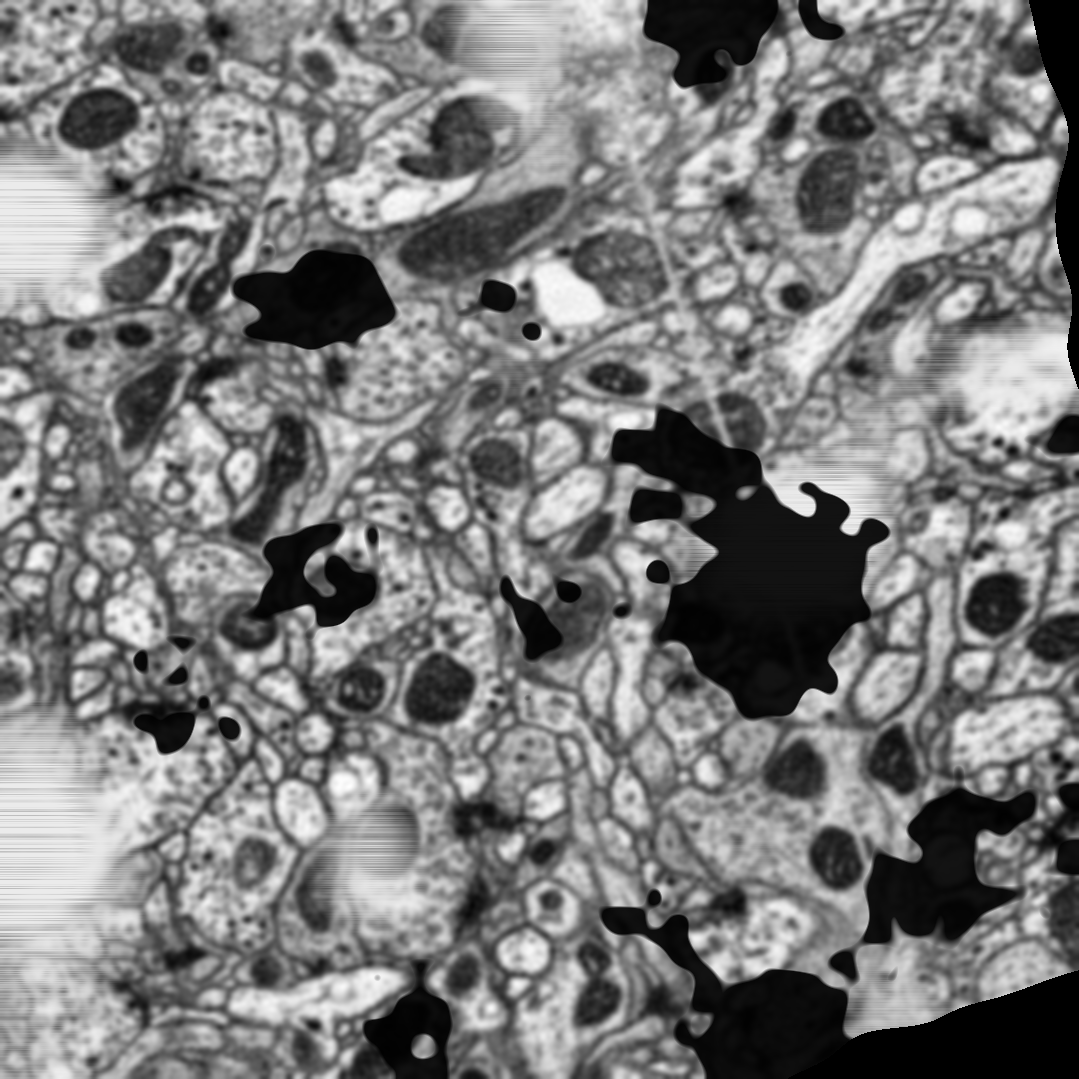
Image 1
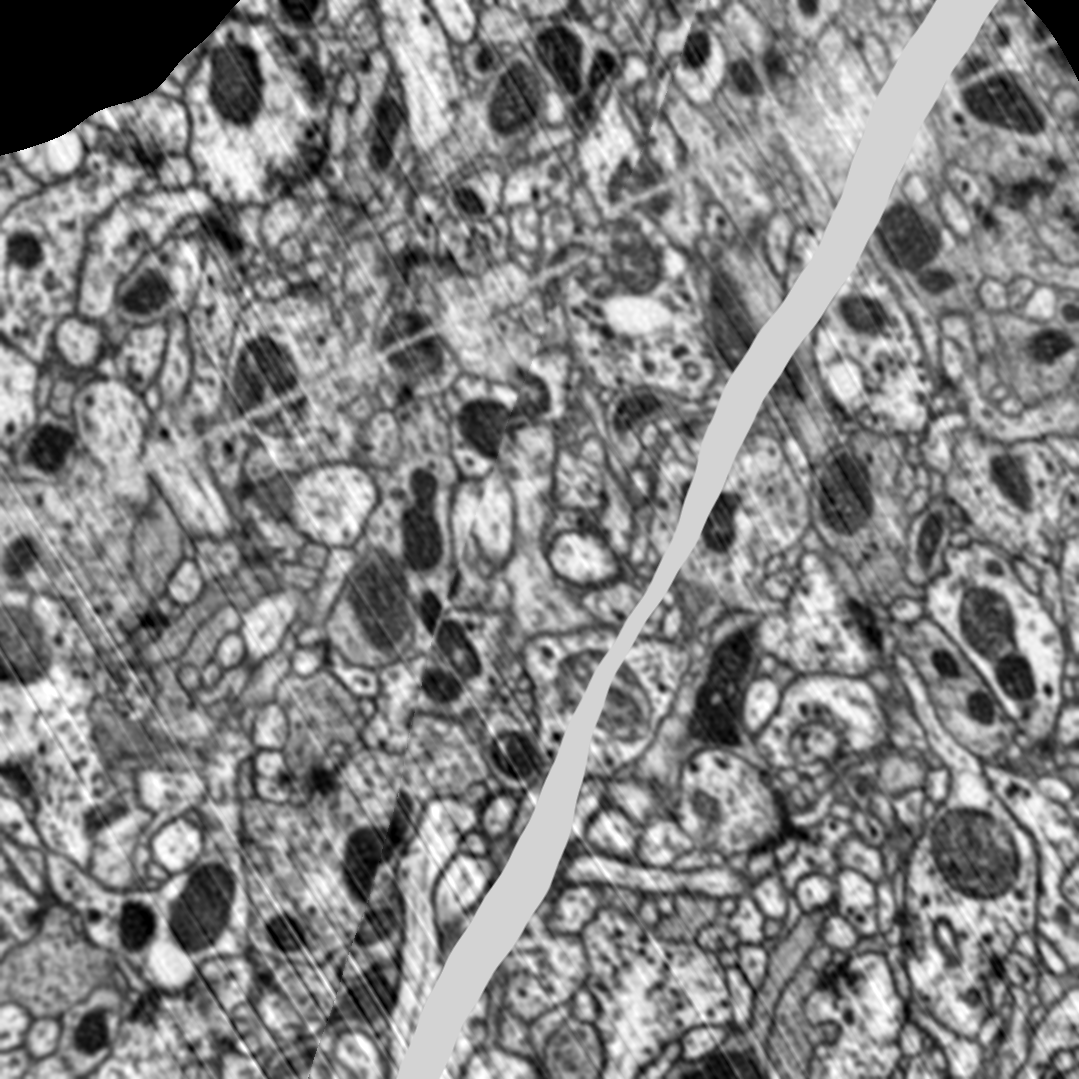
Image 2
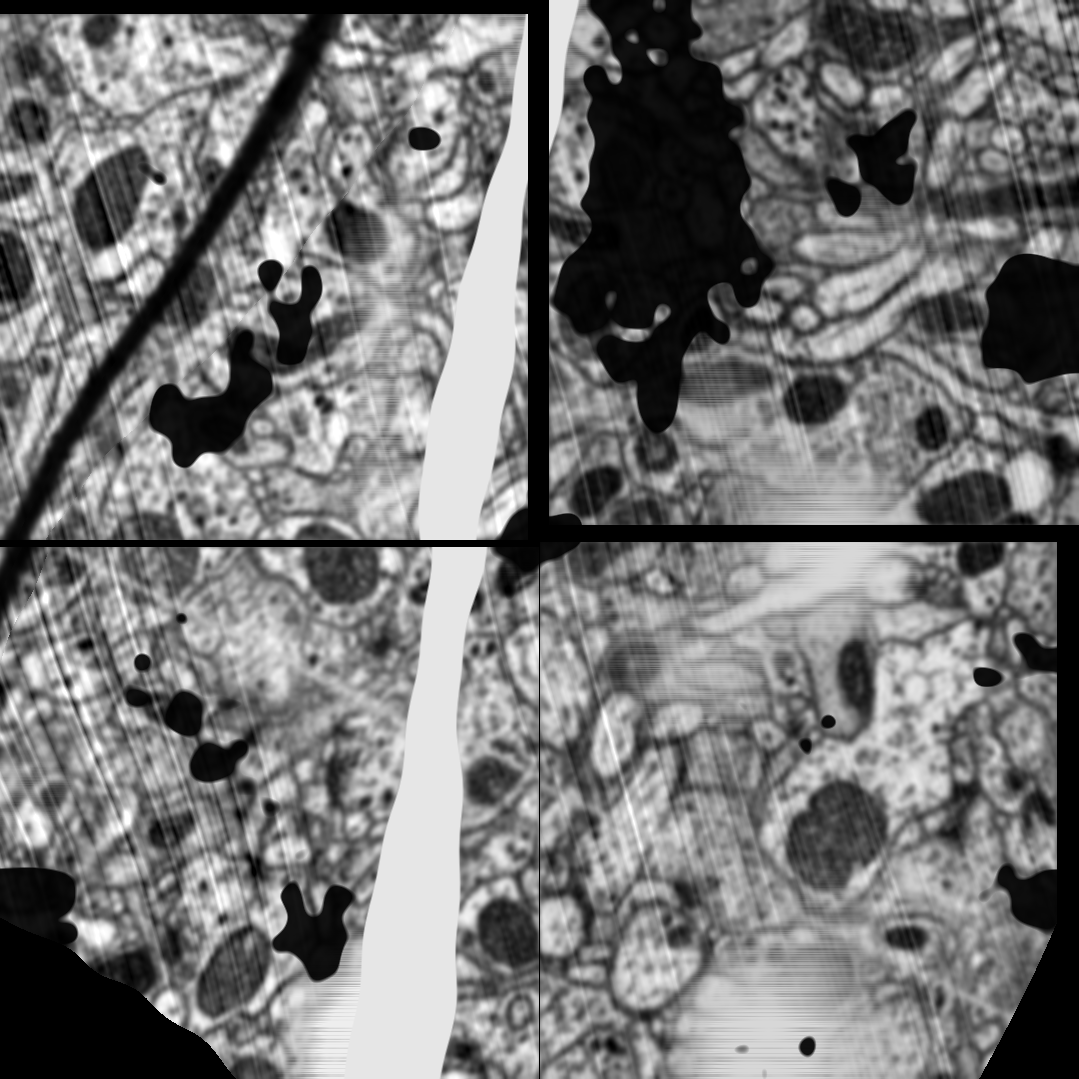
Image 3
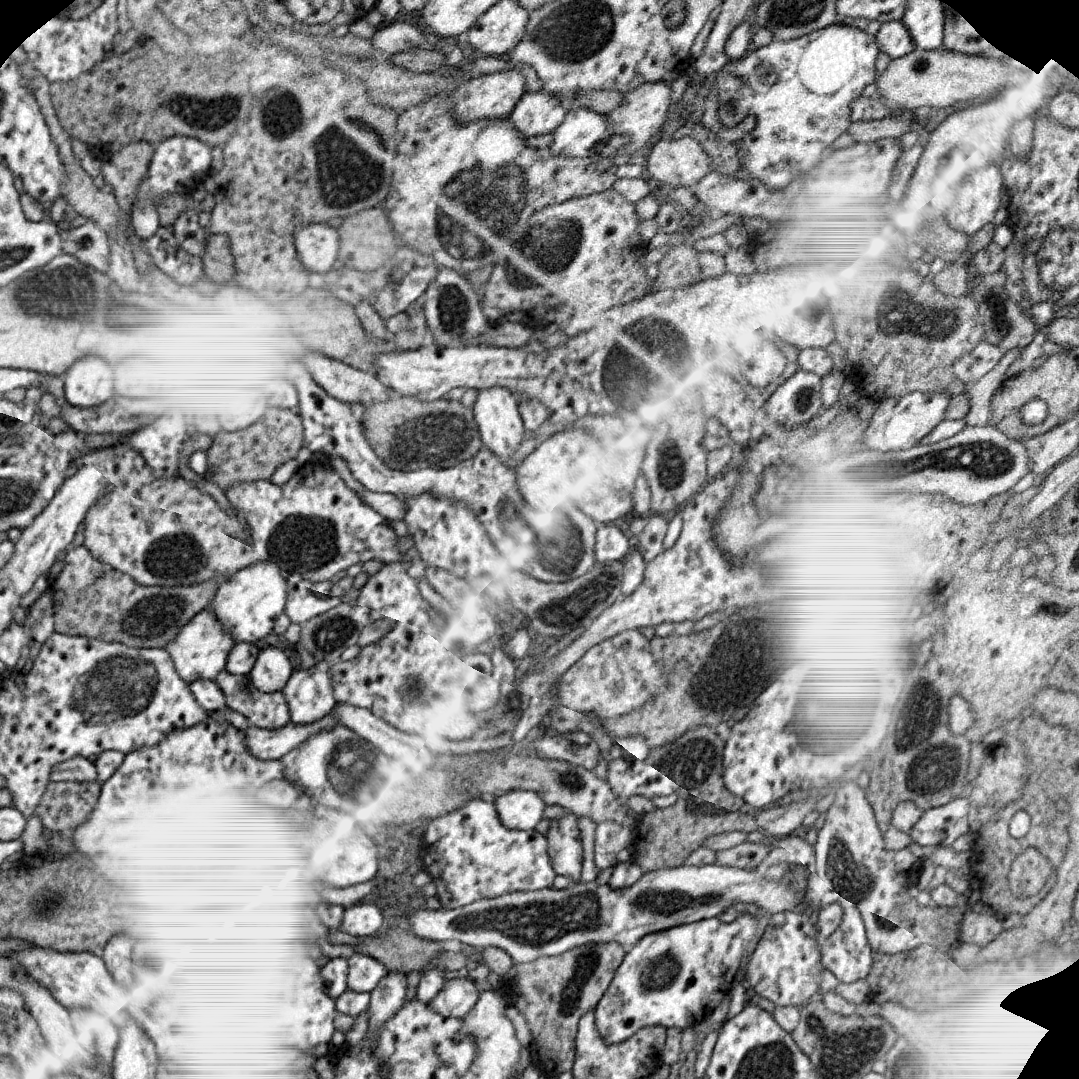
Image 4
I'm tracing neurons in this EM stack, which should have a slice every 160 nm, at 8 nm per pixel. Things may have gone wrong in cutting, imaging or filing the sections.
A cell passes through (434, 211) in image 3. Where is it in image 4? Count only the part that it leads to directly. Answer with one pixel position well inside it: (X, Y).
(523, 810)

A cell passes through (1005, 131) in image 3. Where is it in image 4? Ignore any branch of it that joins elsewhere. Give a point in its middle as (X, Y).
(7, 823)

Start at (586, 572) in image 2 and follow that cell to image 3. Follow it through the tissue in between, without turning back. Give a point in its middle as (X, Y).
(417, 410)

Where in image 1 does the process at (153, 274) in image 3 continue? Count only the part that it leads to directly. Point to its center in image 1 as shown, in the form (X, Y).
(323, 140)

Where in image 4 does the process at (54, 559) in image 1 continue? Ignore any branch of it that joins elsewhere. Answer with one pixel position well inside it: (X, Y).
(365, 973)

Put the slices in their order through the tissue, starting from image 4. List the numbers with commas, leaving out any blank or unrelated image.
4, 1, 2, 3

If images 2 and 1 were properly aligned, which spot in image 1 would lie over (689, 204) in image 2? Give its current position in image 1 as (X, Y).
(607, 176)

